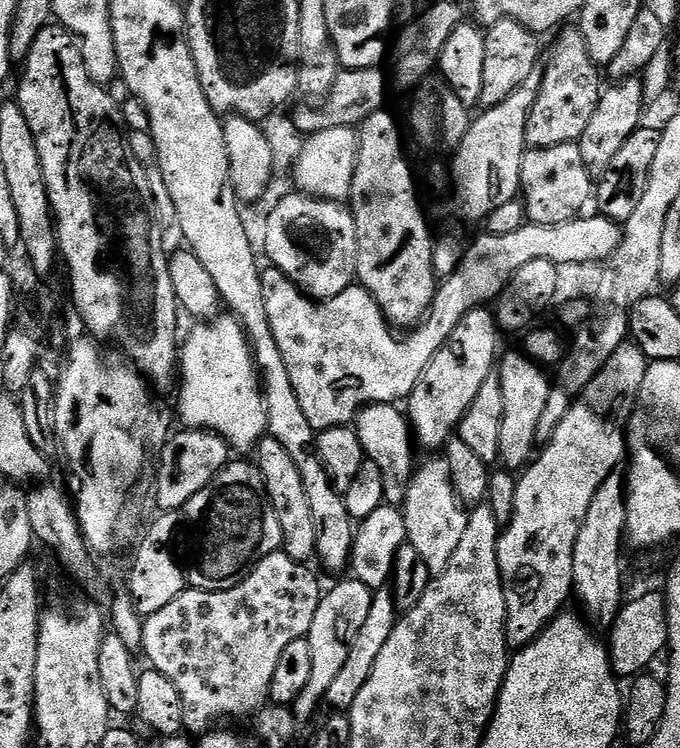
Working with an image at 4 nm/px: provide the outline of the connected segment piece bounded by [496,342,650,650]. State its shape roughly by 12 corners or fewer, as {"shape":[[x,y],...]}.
{"shape":[[624,343],[516,481],[496,544],[508,642],[573,595],[574,542],[649,363]]}

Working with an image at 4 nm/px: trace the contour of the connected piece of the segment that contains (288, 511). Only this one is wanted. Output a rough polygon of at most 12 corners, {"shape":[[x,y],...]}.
{"shape":[[265,435],[254,449],[282,552],[316,560],[318,530],[302,474]]}

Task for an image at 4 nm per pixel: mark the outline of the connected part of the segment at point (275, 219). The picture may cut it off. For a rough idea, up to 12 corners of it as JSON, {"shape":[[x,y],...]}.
{"shape":[[299,190],[264,224],[267,263],[305,296],[353,287],[343,203]]}

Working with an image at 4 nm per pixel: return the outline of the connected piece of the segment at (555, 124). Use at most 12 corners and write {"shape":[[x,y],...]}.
{"shape":[[576,26],[556,38],[529,148],[577,143],[602,72]]}

